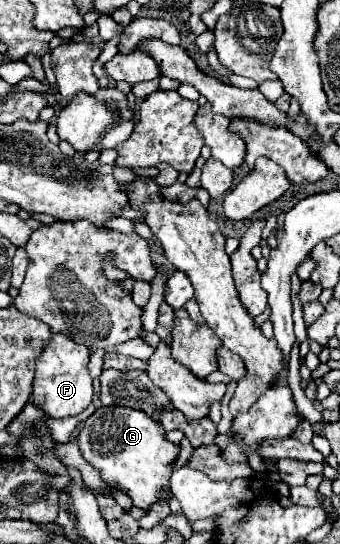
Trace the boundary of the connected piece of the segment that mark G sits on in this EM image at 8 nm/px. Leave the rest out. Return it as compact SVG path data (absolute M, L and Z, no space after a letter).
M100 407L88 419L78 437L82 457L100 469L102 479L118 491L132 495L136 507L148 509L158 501L158 491L168 489L172 461L178 455L178 445L164 439L164 429L146 413L128 407Z

